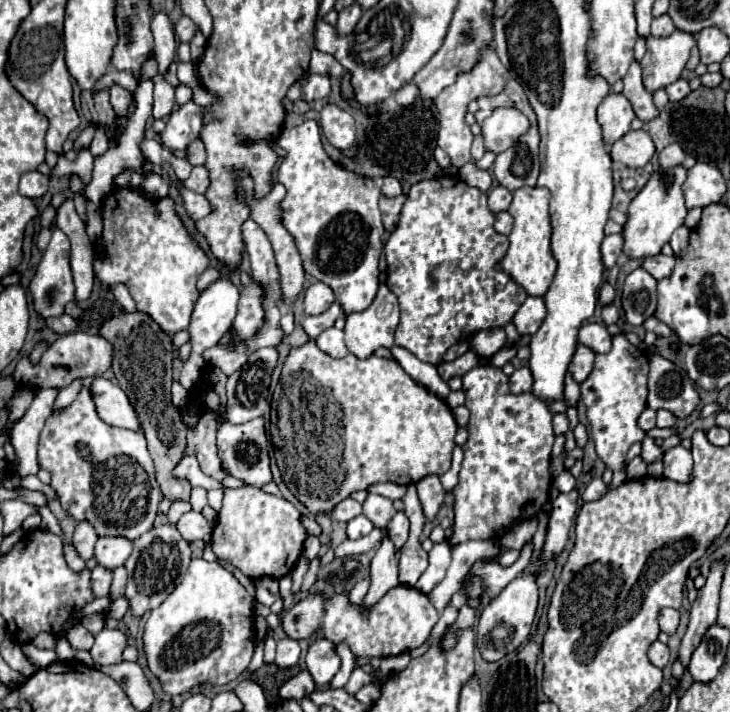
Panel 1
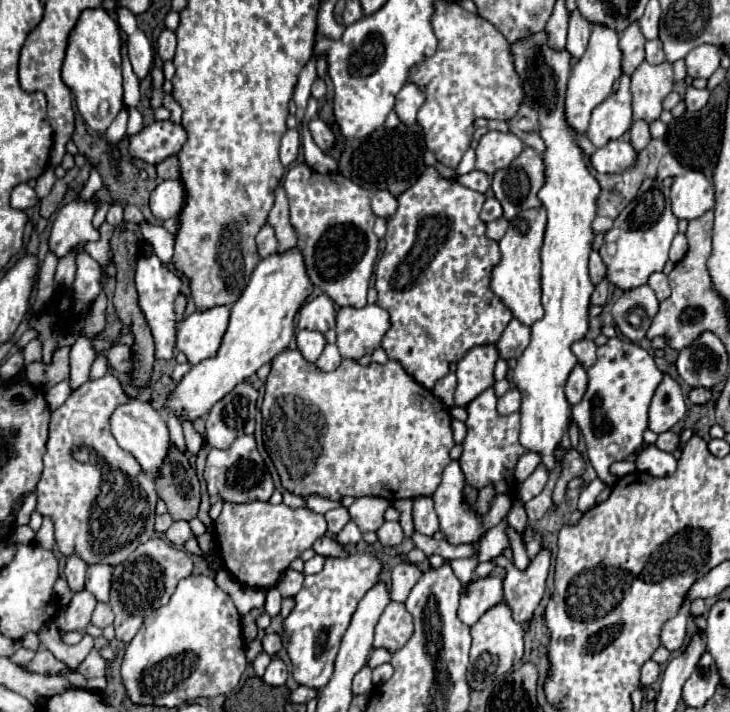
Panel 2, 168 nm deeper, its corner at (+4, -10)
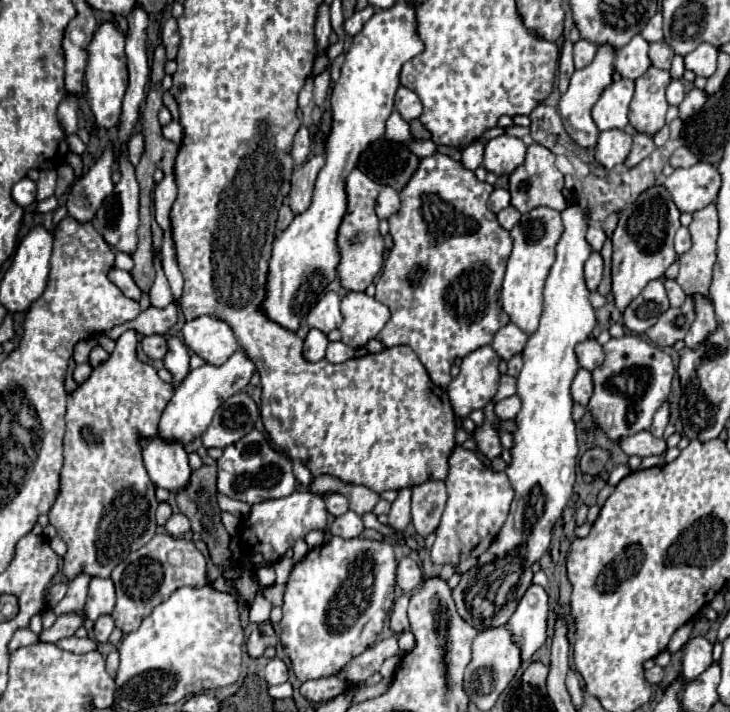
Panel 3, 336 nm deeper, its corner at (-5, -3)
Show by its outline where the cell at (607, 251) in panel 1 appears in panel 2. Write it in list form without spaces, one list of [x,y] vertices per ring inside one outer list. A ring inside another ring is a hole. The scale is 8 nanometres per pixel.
[[[595,250],[589,256],[589,278],[593,284],[599,284],[605,278],[605,264],[603,264],[599,252],[595,252]]]

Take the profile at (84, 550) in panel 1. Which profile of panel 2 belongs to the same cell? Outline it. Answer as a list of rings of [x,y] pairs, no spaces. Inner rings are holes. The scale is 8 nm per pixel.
[[[69,556],[67,558],[67,566],[65,566],[65,578],[67,578],[67,584],[73,592],[79,592],[83,590],[83,582],[85,582],[85,570],[87,570],[87,564],[79,558],[79,556]]]

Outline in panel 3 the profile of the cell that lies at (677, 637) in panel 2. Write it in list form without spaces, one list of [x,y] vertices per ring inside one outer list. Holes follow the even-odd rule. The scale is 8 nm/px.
[[[700,635],[690,637],[684,645],[684,663],[682,663],[686,681],[696,679],[710,663],[712,663],[712,643],[708,643]]]

